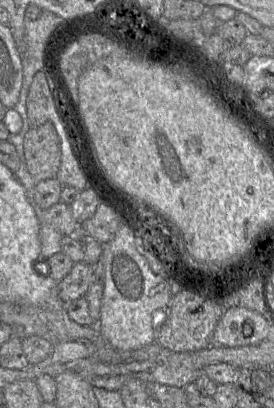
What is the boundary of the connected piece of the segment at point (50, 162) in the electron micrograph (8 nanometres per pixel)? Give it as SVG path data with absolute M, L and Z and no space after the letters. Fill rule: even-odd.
M51 121L31 127L23 140L27 170L35 184L56 178L61 164L60 139Z

